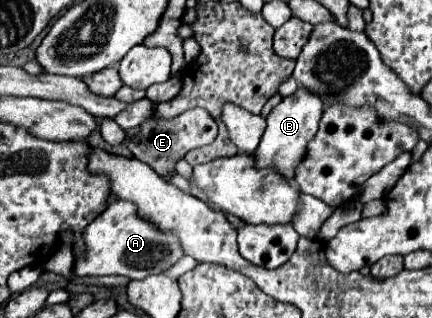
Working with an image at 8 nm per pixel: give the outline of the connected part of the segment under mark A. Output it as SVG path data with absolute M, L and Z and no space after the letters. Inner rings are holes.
M117 200L109 204L105 212L101 212L91 226L85 228L83 240L85 240L85 258L75 260L75 272L77 276L109 276L109 274L121 274L129 276L131 280L143 280L149 274L161 274L169 270L173 264L177 264L183 256L181 242L171 234L159 230L149 220L141 218L137 212L137 206L127 200Z

